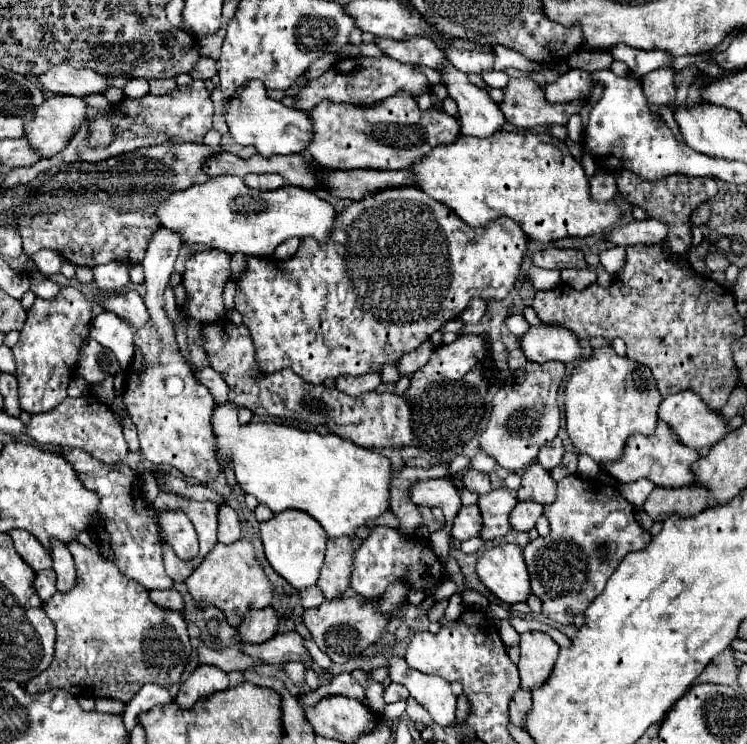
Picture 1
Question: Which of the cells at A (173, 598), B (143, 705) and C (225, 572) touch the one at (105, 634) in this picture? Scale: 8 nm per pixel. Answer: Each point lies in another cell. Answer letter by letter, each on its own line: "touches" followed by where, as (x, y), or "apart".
A: touches (161, 606)
B: touches (145, 684)
C: apart

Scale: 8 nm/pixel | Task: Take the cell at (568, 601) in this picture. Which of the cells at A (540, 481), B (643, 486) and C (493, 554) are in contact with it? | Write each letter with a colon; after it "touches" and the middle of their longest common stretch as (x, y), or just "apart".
A: touches (554, 496)
B: touches (626, 499)
C: touches (527, 571)

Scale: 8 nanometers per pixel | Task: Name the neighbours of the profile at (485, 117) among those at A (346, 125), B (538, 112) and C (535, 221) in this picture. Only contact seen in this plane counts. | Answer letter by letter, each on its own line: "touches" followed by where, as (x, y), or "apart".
A: touches (458, 127)
B: touches (501, 112)
C: touches (480, 137)

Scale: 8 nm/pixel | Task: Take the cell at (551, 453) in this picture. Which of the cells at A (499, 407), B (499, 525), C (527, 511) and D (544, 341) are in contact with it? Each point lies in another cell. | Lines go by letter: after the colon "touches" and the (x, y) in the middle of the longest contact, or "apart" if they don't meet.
A: touches (543, 445)
B: apart
C: apart
D: apart

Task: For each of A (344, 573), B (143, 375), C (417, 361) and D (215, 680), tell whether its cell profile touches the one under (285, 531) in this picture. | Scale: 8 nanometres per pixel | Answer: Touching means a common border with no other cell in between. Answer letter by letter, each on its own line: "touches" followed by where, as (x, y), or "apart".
A: touches (323, 561)
B: apart
C: apart
D: apart

